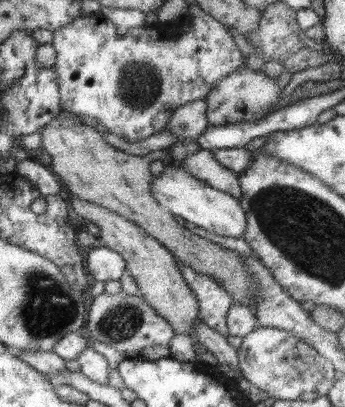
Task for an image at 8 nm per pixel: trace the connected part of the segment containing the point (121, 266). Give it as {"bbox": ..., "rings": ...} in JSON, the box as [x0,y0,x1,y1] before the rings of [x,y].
{"bbox":[85,246,126,283],"rings":[[[106,246],[91,247],[85,266],[91,278],[105,283],[110,280],[119,280],[126,271],[125,259]]]}

